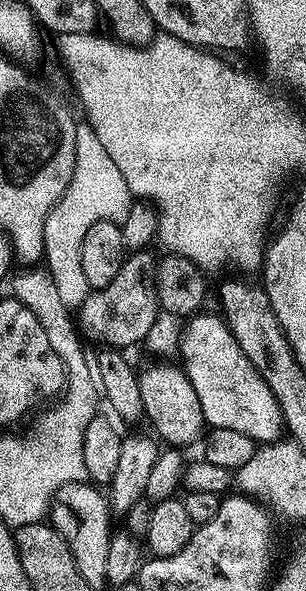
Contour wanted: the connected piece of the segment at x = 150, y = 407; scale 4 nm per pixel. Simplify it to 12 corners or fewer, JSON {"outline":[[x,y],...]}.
{"outline":[[178,363],[138,373],[143,415],[167,446],[205,432],[201,401]]}

